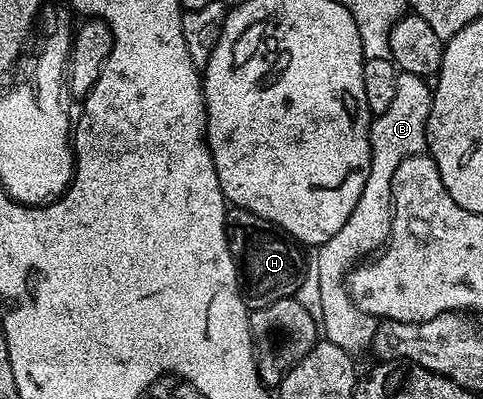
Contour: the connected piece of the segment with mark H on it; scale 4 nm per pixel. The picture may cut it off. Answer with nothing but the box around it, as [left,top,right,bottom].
[227,208,309,310]

